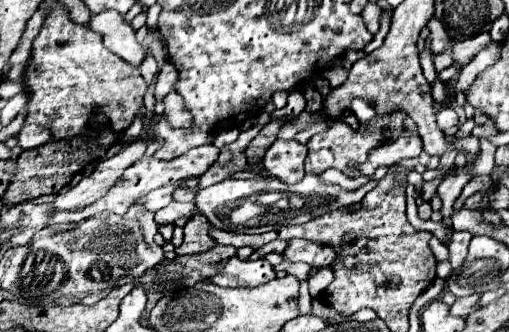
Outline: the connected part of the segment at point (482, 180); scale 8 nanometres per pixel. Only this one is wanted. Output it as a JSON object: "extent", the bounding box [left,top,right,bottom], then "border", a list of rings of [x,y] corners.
{"extent":[453,175,493,211],"border":[[[481,175],[472,178],[463,188],[460,196],[453,205],[454,211],[459,211],[464,204],[464,201],[476,192],[486,192],[492,186],[493,181],[489,175]]]}

